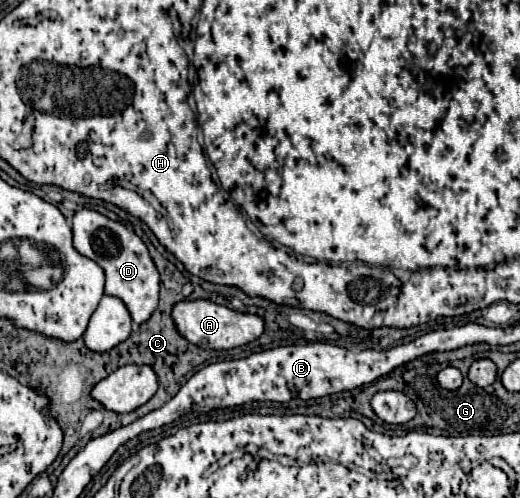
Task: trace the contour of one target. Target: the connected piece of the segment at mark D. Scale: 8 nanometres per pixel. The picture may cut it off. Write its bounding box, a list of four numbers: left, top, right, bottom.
[73,209,159,325]

